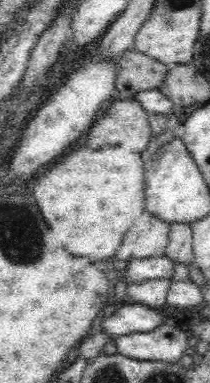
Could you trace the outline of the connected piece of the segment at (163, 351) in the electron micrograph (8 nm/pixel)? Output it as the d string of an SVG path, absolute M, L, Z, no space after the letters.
M159 324L154 330L121 335L114 343L117 354L137 361L178 363L187 349L187 335L173 325Z

